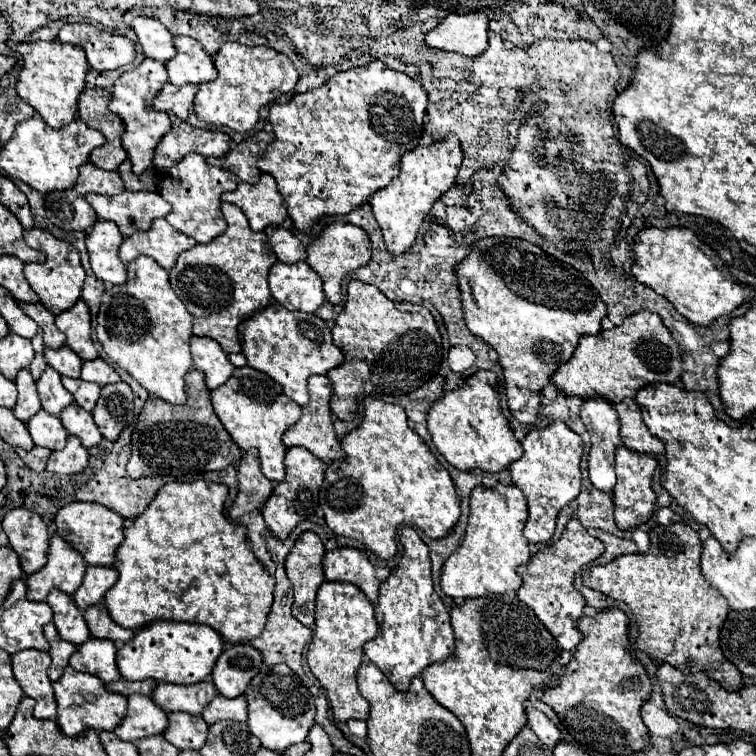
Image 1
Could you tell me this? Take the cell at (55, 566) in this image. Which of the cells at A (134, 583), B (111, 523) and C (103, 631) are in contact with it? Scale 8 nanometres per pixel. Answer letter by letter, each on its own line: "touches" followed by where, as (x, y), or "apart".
A: apart
B: touches (72, 547)
C: apart

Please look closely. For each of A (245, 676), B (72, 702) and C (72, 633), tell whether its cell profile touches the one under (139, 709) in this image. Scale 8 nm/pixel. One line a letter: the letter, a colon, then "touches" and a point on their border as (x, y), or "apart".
A: apart
B: touches (124, 714)
C: apart

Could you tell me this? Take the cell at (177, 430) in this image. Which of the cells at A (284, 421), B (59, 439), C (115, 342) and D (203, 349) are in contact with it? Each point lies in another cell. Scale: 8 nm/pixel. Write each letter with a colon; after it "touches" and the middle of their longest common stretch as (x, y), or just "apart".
A: touches (222, 423)
B: apart
C: touches (185, 390)
D: touches (204, 378)

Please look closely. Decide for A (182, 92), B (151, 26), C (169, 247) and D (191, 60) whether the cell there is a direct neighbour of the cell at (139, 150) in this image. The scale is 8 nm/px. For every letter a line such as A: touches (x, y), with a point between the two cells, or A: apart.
A: touches (154, 99)
B: touches (156, 59)
C: apart
D: touches (166, 71)

